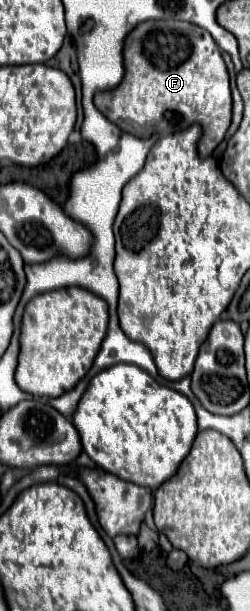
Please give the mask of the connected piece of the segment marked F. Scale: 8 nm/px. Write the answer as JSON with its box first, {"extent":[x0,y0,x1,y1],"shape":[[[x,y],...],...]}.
{"extent":[95,20,231,158],"shape":[[[147,20],[147,22],[141,22],[127,38],[125,38],[125,50],[123,50],[123,56],[125,56],[125,78],[123,82],[113,88],[113,90],[105,90],[105,92],[97,92],[95,94],[95,106],[99,108],[99,112],[103,116],[107,116],[113,124],[117,124],[121,130],[129,132],[129,134],[135,134],[139,138],[149,138],[151,134],[159,132],[159,130],[165,130],[165,132],[181,132],[185,128],[189,128],[191,124],[201,124],[203,126],[203,136],[199,140],[199,154],[201,158],[207,158],[215,148],[217,144],[225,138],[225,132],[231,124],[231,90],[229,90],[229,74],[227,74],[227,66],[223,62],[223,56],[221,56],[221,50],[219,46],[213,42],[213,38],[209,34],[203,36],[203,32],[199,30],[199,26],[195,24],[189,24],[189,22],[181,22],[181,20]]]}

